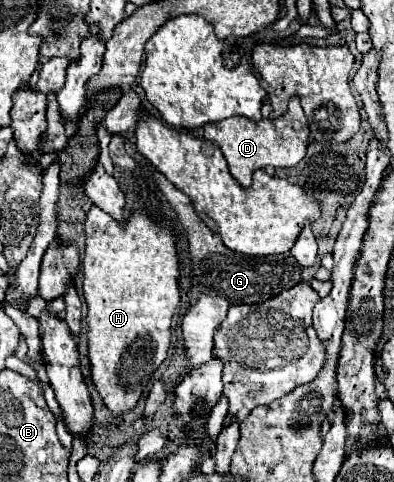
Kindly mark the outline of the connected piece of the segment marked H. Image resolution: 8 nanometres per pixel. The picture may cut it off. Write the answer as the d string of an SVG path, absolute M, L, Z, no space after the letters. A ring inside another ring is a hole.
M91 206L85 220L83 294L87 300L87 340L91 380L111 414L135 410L153 372L167 358L171 346L171 320L179 304L179 264L175 238L169 230L135 212L125 228ZM89 218L105 218L107 226L89 228ZM89 234L95 234L89 235Z

